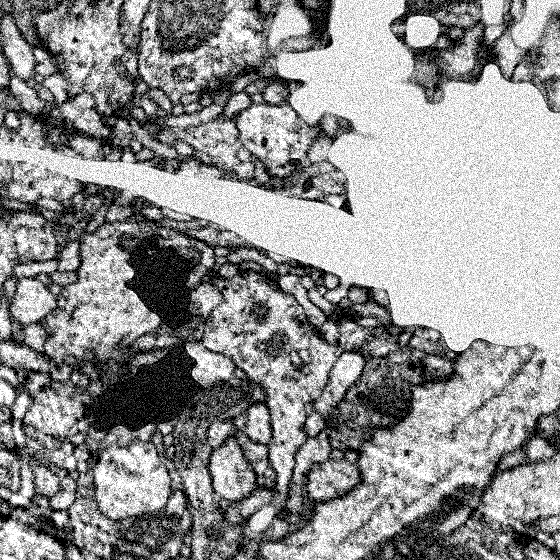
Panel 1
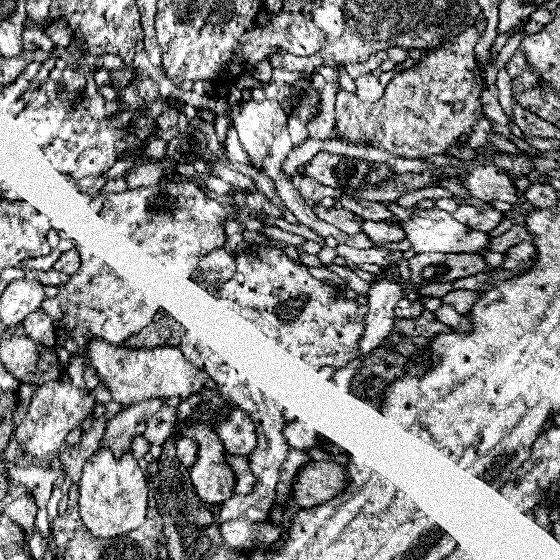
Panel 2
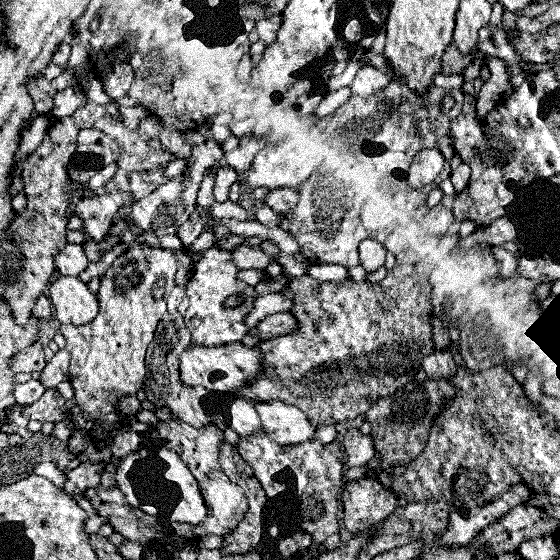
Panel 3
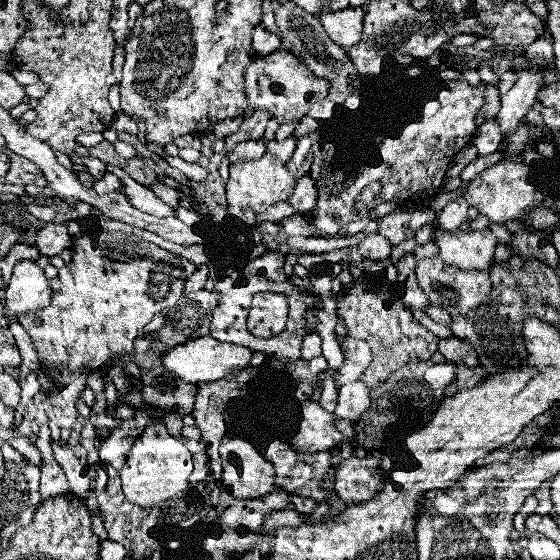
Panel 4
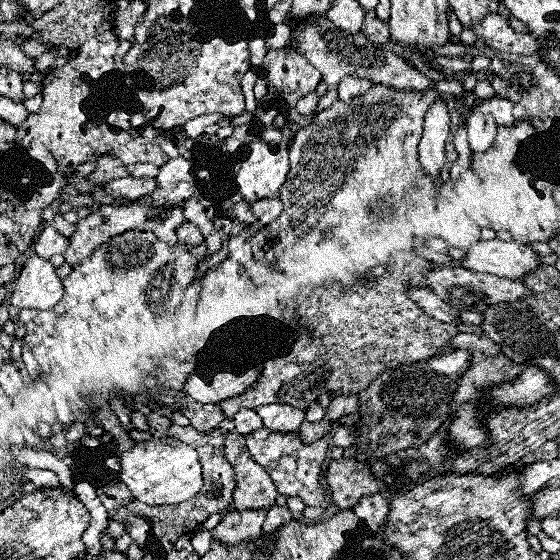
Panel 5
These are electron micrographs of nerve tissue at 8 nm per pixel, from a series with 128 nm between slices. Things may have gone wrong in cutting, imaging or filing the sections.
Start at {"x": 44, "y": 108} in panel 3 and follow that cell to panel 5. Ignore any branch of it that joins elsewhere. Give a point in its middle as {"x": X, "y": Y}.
{"x": 10, "y": 85}

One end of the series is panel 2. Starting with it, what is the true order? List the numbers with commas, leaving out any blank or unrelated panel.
2, 1, 4, 5, 3

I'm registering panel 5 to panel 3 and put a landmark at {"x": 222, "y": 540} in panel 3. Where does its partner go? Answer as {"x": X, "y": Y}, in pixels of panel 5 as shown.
{"x": 224, "y": 510}

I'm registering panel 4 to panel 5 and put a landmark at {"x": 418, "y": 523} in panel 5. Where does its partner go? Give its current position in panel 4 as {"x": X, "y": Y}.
{"x": 420, "y": 525}

